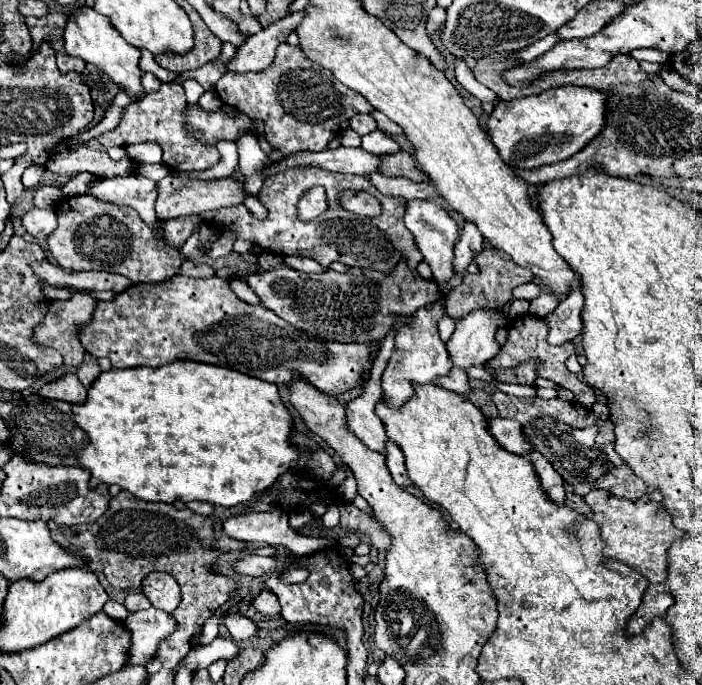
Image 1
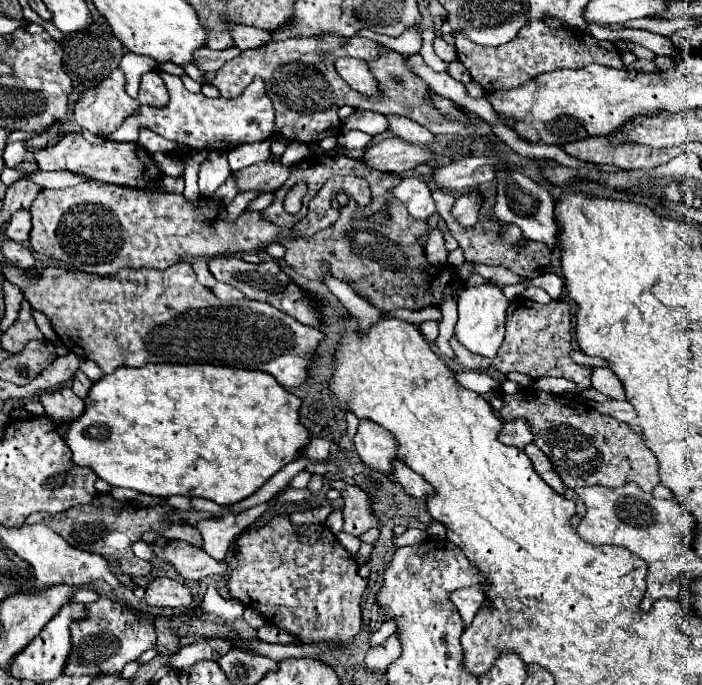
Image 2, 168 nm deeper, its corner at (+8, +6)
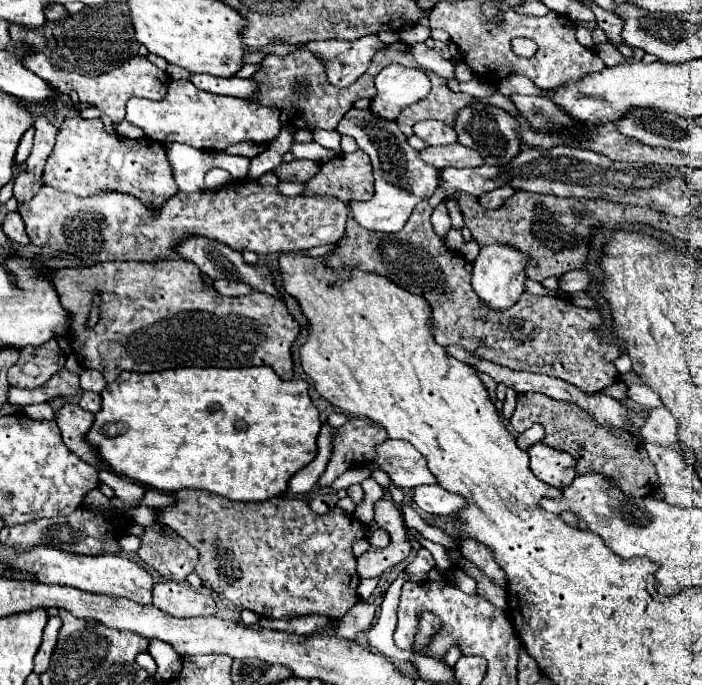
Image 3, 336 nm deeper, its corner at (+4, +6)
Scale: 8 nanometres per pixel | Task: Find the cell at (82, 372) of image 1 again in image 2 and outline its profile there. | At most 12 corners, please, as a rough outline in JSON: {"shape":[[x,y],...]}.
{"shape":[[78,371],[70,387],[80,399],[88,397],[92,387],[82,371]]}

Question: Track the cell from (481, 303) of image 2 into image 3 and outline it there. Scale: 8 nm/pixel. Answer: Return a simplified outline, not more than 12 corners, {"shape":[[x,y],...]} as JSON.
{"shape":[[484,247],[472,289],[494,311],[524,291],[526,257],[512,247]]}

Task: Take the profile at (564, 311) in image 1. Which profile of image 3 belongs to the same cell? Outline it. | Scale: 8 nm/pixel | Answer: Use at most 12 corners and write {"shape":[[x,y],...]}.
{"shape":[[492,105],[460,111],[458,143],[508,167],[522,147],[516,119]]}

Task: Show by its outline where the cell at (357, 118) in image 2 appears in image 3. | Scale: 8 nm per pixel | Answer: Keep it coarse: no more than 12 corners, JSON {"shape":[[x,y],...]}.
{"shape":[[390,65],[376,75],[376,117],[398,113],[430,93],[420,69]]}

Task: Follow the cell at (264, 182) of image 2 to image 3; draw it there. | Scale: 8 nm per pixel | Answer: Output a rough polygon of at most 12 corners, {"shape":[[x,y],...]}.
{"shape":[[308,159],[280,163],[274,175],[280,181],[304,183],[318,173]]}

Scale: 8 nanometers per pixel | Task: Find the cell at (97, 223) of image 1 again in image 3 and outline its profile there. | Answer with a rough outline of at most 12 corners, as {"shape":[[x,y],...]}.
{"shape":[[232,181],[150,209],[42,187],[30,243],[168,259],[188,237],[258,255],[336,243],[348,207]]}

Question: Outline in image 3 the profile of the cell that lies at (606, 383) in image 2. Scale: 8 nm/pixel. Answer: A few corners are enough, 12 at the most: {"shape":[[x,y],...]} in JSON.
{"shape":[[626,383],[626,395],[632,403],[646,409],[660,407],[656,393],[646,385]]}

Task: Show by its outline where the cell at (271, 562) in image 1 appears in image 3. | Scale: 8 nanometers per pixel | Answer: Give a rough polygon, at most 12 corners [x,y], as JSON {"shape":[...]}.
{"shape":[[168,525],[146,527],[140,559],[186,583],[198,551]]}

